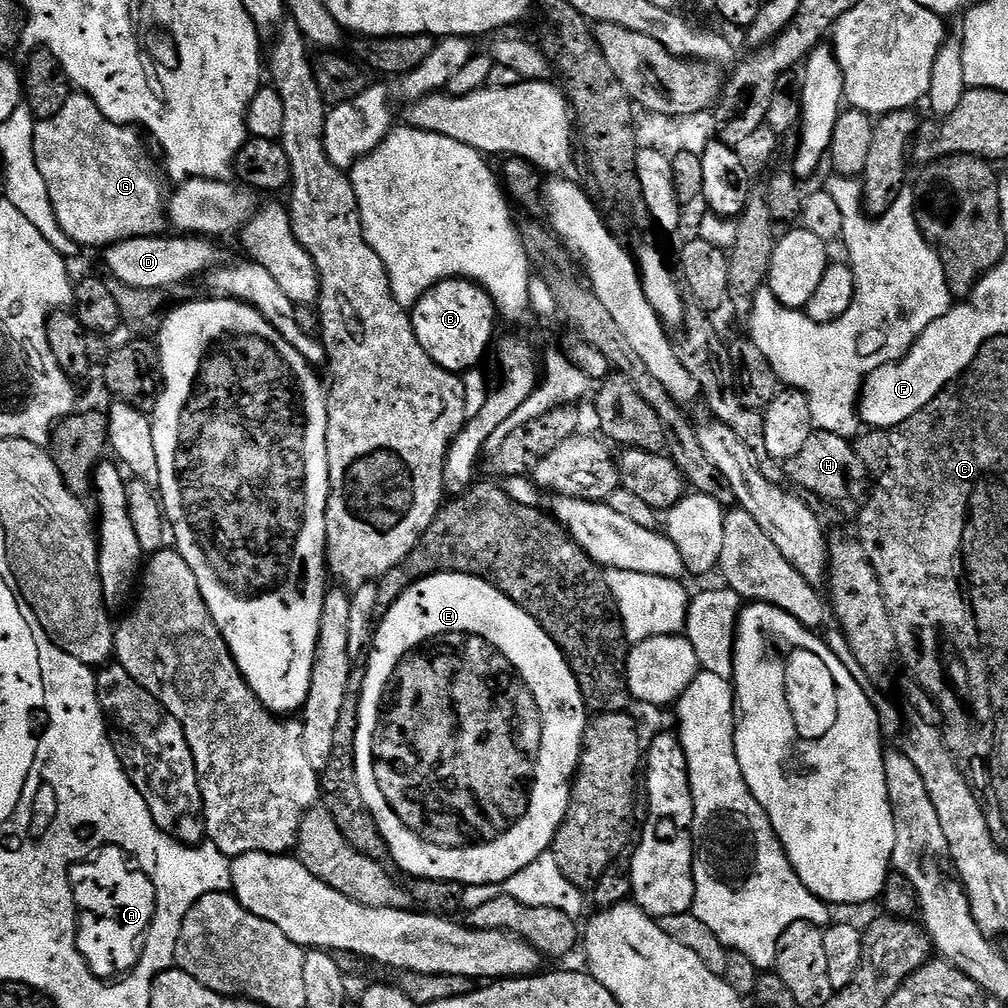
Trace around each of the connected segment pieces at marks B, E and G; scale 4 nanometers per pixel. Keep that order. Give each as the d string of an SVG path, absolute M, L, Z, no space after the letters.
M443 280L441 284L435 284L411 309L410 315L412 329L422 350L426 350L426 354L430 354L430 358L434 358L434 362L438 362L438 366L442 366L445 372L457 374L465 374L464 372L479 366L480 359L487 354L488 347L492 344L492 335L496 332L496 320L498 321L496 305L490 294L471 280Z
M435 572L432 576L427 576L418 581L417 584L407 585L401 592L404 593L389 606L388 613L385 614L384 621L380 624L380 629L375 629L374 639L371 641L370 651L366 656L368 669L360 695L360 717L355 726L358 790L361 791L361 798L363 798L368 812L377 824L377 830L388 844L388 855L391 862L396 863L402 871L409 872L409 877L421 880L453 880L454 883L465 886L470 884L501 884L514 874L518 874L518 870L530 866L530 862L534 862L544 852L551 849L552 840L560 828L560 823L564 821L564 816L568 813L568 803L572 800L572 781L576 775L576 767L580 765L580 752L584 748L584 732L588 729L590 719L590 713L584 707L584 695L578 686L572 668L568 664L568 659L564 656L564 652L555 641L550 639L546 630L542 630L539 622L530 614L526 614L526 610L522 610L506 594L502 594L495 586L487 584L485 580L479 580L477 576L467 576L456 572Z
M79 90L73 91L66 98L66 106L62 106L62 110L54 114L54 118L36 120L31 129L34 162L38 166L38 174L42 174L42 182L46 182L54 214L64 233L85 249L96 248L99 244L117 244L119 240L129 240L135 236L154 236L165 231L165 177L162 175L161 165L159 168L148 157L147 150L132 132L135 131L131 127L115 124L113 120L106 118L106 114L98 110L88 93Z

